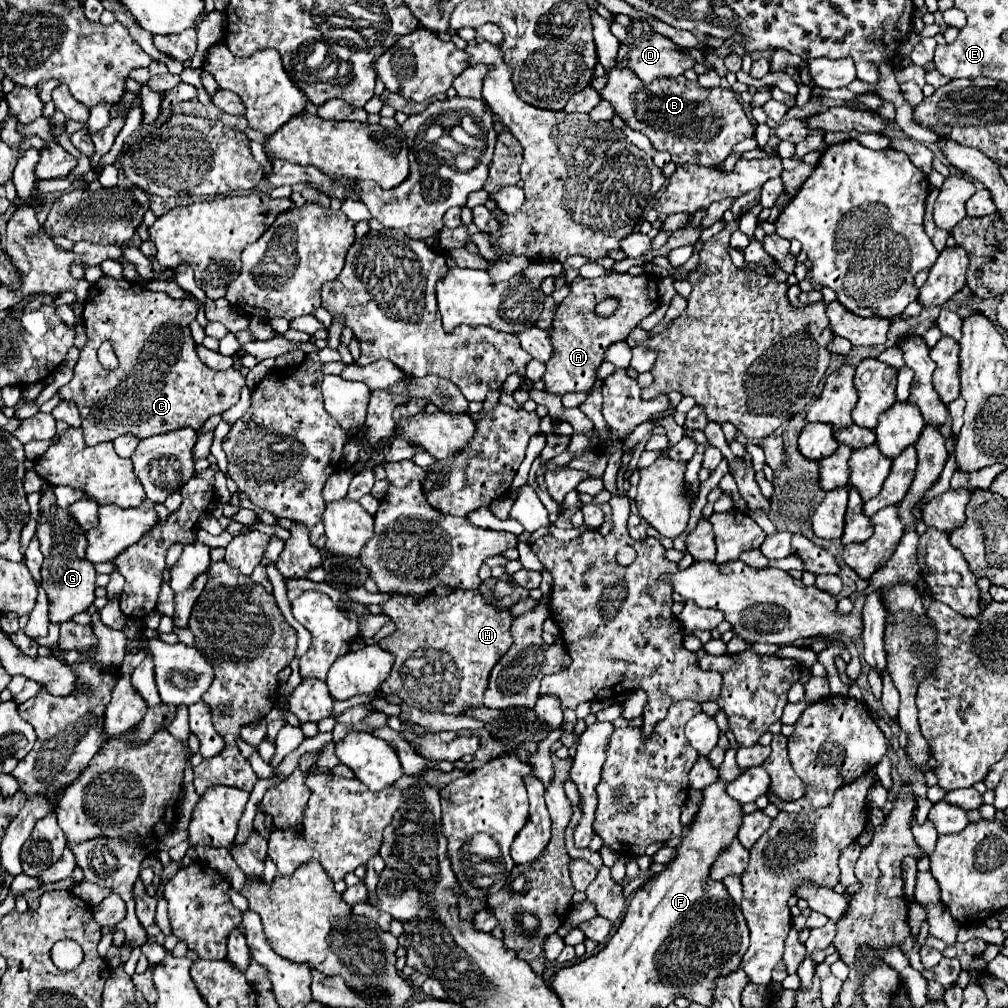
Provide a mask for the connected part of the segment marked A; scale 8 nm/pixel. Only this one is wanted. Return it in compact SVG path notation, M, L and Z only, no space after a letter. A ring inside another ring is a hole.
M616 274L594 279L577 276L570 284L570 294L558 304L554 314L554 326L550 330L554 354L548 360L548 368L542 378L546 382L546 390L558 396L564 396L566 392L590 390L596 382L596 370L604 360L606 348L618 340L626 340L630 330L650 316L658 306L658 282L652 274ZM604 298L618 298L618 308L608 318L600 318L594 312L596 302L602 302Z

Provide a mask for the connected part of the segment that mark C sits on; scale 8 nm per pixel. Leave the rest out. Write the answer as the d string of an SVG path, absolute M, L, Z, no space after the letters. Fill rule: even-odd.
M102 276L96 284L90 286L88 298L84 302L84 328L88 342L80 348L80 358L74 368L72 380L58 388L58 396L62 400L70 400L78 406L82 416L84 440L88 446L96 446L100 442L110 442L118 436L136 436L140 440L156 434L166 434L178 428L202 428L204 422L232 408L240 398L240 388L244 386L244 376L240 370L230 368L224 372L210 370L204 362L200 362L196 354L196 344L190 336L190 322L196 320L198 306L190 300L174 300L164 292L152 292L142 288L140 284L132 284L128 280L114 280L110 276ZM102 342L110 342L114 354L118 356L118 368L106 370L96 356L96 350Z

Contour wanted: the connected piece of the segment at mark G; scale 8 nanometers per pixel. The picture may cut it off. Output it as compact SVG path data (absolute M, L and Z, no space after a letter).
M52 490L42 492L40 500L40 522L36 528L36 536L40 542L40 552L44 554L42 564L42 588L50 600L50 622L62 624L68 622L74 614L86 612L86 608L94 602L94 580L96 570L90 560L86 560L86 532L80 528L76 520L72 520L70 512L56 504L56 496Z

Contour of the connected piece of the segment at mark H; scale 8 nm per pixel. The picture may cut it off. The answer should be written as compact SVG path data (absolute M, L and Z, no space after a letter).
M454 590L448 596L412 596L392 594L390 600L380 604L382 614L396 624L396 632L382 638L380 646L396 656L388 680L380 686L384 694L396 694L402 702L422 712L462 714L468 708L482 706L484 688L488 684L488 672L500 660L500 656L512 646L510 610L496 610L484 602L476 590Z

